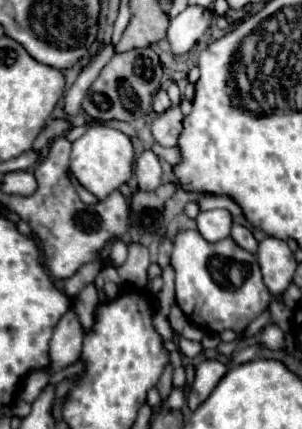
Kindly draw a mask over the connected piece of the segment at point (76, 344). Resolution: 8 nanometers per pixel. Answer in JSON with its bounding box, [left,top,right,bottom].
[50,308,84,372]

